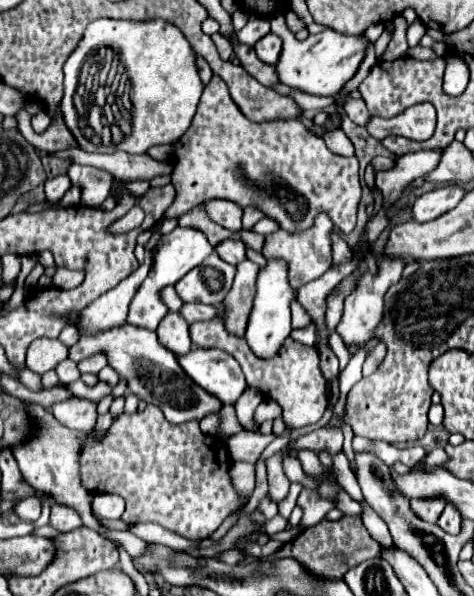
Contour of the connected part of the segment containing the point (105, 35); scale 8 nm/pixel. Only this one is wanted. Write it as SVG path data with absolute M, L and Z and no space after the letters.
M96 19L86 27L82 41L70 53L64 63L64 97L62 97L62 115L66 127L78 141L78 147L84 149L100 149L90 139L82 139L79 127L79 116L72 103L72 97L78 85L80 67L86 57L100 47L112 47L120 53L120 59L126 67L126 73L132 81L132 133L124 137L120 143L104 147L110 151L126 151L126 153L146 153L152 145L168 145L176 141L190 127L190 121L196 113L200 95L204 91L204 83L196 71L194 51L188 47L184 35L180 35L178 27L166 23L164 19L148 19L148 21L132 21L132 19Z

